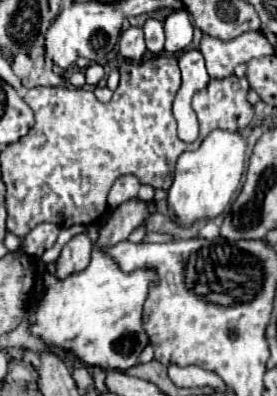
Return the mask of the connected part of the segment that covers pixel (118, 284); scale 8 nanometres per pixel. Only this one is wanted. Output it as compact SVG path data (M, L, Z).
M95 248L83 272L71 274L63 282L51 274L43 278L47 282L47 292L41 294L29 310L33 334L41 336L49 346L55 344L75 352L83 364L117 372L127 372L139 364L139 356L149 344L149 336L143 328L143 304L151 284L159 280L155 268L143 266L133 272L123 272L109 254Z

